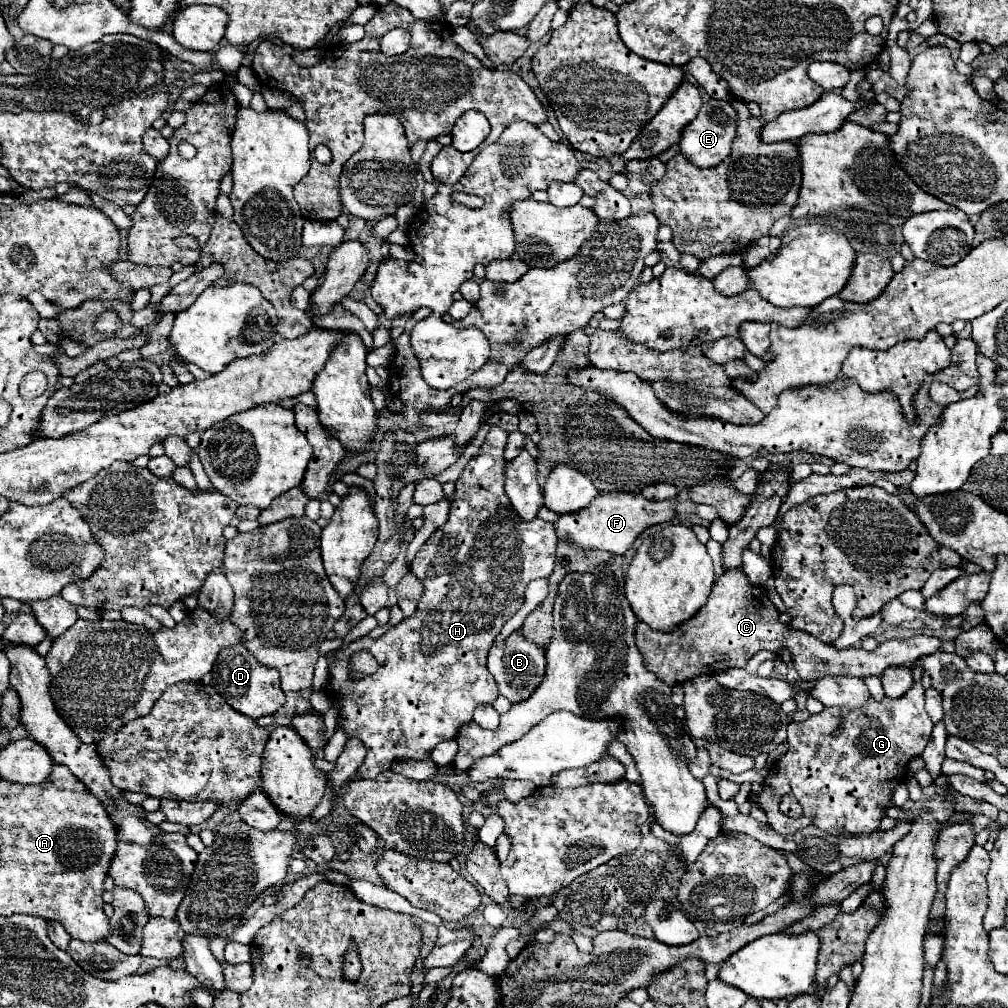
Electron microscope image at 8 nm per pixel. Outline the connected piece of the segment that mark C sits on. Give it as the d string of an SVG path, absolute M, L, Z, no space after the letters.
M741 568L725 570L725 574L715 580L703 610L699 610L693 620L685 622L681 630L675 630L673 634L661 634L639 622L635 638L637 648L643 654L645 668L657 674L657 678L667 682L669 686L681 684L701 674L713 676L721 670L745 668L747 660L759 650L789 650L799 676L805 680L817 680L824 676L881 676L885 668L893 664L911 666L917 658L933 654L933 650L937 652L941 646L939 638L919 634L907 640L885 640L873 652L867 652L863 648L837 650L833 644L825 644L811 634L791 630L789 624L783 624L779 620L779 610L767 598L765 588L751 584Z

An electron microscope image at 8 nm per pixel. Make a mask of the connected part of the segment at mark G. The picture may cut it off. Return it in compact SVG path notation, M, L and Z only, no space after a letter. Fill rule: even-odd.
M921 680L915 682L909 692L901 698L883 698L881 702L867 698L867 702L851 712L845 714L845 726L841 732L835 734L837 722L839 722L839 708L825 708L821 714L809 716L803 722L791 722L789 724L789 750L785 756L781 756L779 762L769 770L769 776L763 782L761 792L751 792L749 800L755 802L769 818L769 824L779 834L795 834L797 830L813 824L821 828L827 834L869 834L873 832L881 818L885 816L885 810L891 806L893 790L897 784L903 782L909 760L917 758L927 742L933 728L931 718L927 716L923 708L923 684ZM783 794L793 794L799 804L803 806L803 816L799 820L787 818L779 812L779 800Z

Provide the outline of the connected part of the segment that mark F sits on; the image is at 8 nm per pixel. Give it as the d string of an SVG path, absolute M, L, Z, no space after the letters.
M629 492L599 494L589 506L561 516L555 522L555 530L559 538L571 540L581 548L597 548L607 550L611 554L625 554L645 528L653 524L671 522L677 516L677 504L679 504L677 498L653 502L643 498L641 494L629 494Z

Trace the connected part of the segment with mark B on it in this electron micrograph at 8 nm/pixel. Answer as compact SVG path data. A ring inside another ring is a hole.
M519 630L509 634L503 644L493 644L487 654L487 668L491 676L495 678L499 694L505 696L513 704L527 700L537 690L537 686L541 684L545 676L545 666L547 666L545 648L529 642Z

